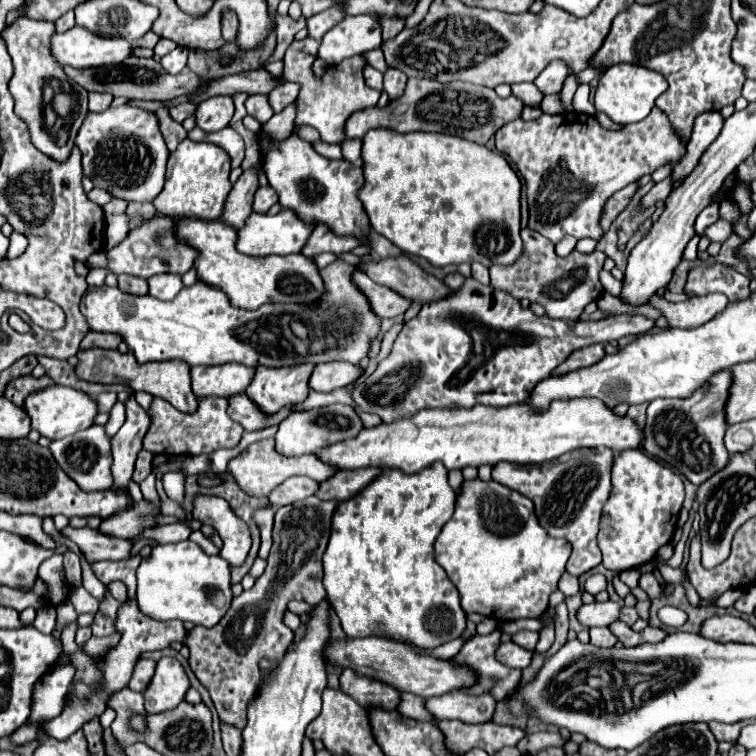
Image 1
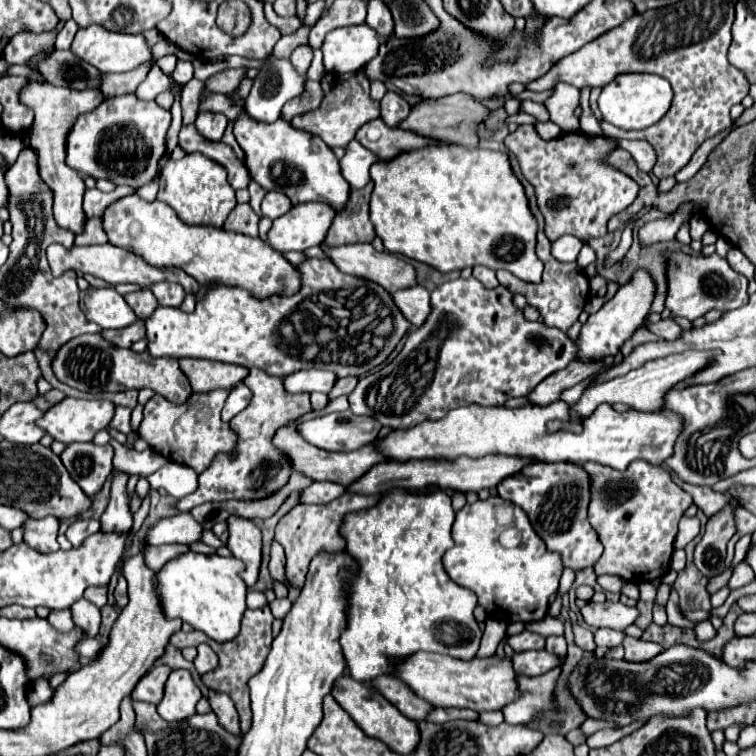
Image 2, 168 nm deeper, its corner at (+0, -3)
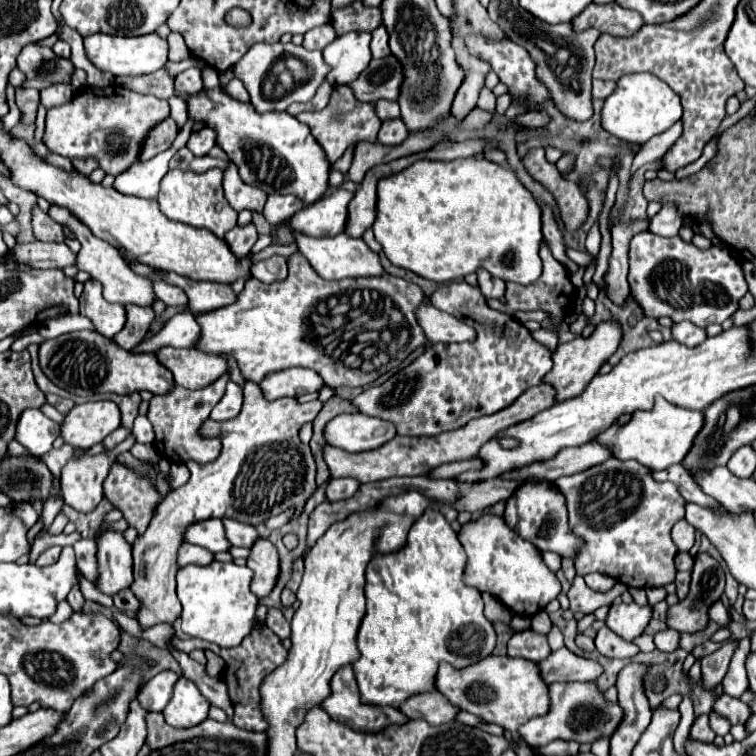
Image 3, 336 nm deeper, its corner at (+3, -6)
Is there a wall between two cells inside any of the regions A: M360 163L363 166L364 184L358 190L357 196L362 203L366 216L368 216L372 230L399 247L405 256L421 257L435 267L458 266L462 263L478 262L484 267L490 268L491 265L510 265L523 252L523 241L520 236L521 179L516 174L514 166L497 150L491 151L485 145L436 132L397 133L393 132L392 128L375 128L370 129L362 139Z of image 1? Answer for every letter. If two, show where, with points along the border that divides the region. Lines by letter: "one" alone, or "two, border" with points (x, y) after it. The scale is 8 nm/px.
A: one

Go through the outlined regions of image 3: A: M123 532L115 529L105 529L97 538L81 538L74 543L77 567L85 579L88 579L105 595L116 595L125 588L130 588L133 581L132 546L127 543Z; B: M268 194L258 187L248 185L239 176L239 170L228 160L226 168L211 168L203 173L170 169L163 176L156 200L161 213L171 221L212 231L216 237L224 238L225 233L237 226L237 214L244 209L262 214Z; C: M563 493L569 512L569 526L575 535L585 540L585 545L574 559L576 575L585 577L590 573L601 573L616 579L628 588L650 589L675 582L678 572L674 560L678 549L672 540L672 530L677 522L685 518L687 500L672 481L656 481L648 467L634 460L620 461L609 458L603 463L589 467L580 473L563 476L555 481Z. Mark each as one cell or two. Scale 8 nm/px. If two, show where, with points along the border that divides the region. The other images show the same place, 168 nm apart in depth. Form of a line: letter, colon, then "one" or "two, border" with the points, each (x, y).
A: two, border (94, 538), (93, 541), (96, 544), (96, 574), (93, 582)
B: two, border (224, 170), (221, 179), (224, 197), (237, 212)
C: one

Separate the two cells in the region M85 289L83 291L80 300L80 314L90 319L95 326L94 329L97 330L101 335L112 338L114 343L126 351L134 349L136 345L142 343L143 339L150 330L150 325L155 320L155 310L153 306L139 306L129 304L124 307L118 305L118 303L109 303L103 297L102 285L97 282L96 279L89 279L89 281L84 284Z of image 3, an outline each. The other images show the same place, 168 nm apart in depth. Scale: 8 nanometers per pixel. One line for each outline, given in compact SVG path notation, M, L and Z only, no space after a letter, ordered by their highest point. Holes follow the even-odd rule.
M89 279L84 285L85 289L79 299L81 316L88 317L101 335L113 338L125 325L126 308L106 301L102 285L96 279Z
M129 304L125 308L125 325L112 339L117 346L130 351L145 339L156 316L153 306Z

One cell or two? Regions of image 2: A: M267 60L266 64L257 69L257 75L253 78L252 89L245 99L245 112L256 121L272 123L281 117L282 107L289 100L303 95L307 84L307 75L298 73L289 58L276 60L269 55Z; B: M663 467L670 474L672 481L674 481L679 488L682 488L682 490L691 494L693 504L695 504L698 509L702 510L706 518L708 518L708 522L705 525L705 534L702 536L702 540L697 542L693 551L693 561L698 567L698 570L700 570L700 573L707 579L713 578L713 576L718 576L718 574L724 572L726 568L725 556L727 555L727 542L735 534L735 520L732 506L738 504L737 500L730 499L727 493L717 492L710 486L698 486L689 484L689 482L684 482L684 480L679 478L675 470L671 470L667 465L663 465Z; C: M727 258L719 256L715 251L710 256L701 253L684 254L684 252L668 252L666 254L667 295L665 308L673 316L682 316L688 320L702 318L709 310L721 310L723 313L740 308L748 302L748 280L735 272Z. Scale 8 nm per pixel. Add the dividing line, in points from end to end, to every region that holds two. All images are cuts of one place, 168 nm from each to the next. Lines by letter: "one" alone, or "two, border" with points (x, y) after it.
A: one
B: two, border (731, 499), (728, 506), (725, 506), (708, 519)
C: one

